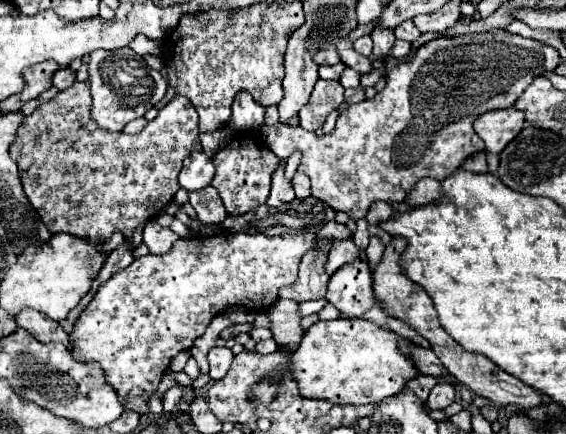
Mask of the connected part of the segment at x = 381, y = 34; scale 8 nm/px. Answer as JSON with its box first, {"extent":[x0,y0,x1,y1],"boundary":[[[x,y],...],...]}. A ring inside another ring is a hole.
{"extent":[370,27,396,59],"boundary":[[[376,27],[370,37],[374,39],[374,57],[376,59],[386,59],[388,53],[392,51],[392,47],[394,47],[394,41],[396,41],[394,31],[390,31],[390,29],[378,29]]]}

